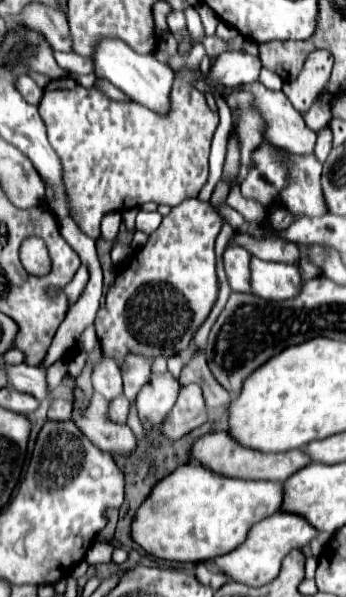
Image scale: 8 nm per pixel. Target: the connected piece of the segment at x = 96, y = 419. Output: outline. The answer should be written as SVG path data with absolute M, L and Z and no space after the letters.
M94 393L90 403L82 409L72 411L72 421L82 429L82 433L100 445L100 449L114 453L130 453L136 447L136 437L126 423L114 423L108 415L110 401L104 395Z

